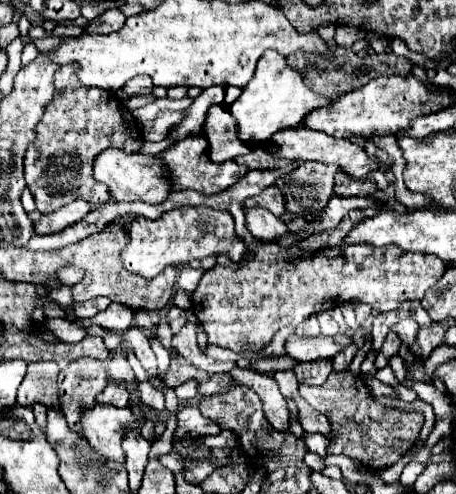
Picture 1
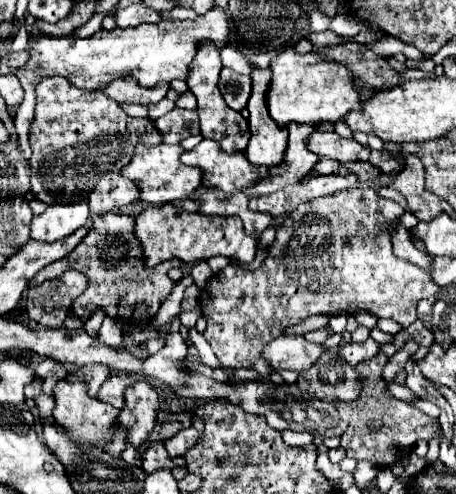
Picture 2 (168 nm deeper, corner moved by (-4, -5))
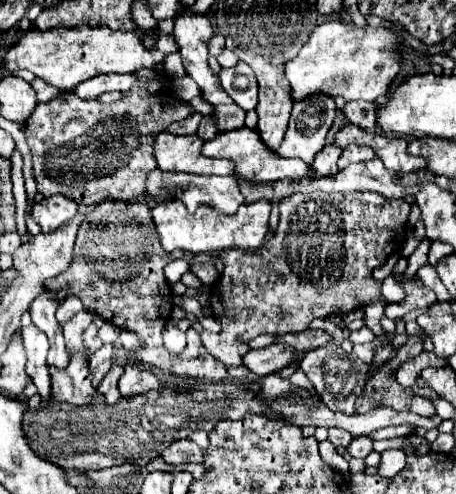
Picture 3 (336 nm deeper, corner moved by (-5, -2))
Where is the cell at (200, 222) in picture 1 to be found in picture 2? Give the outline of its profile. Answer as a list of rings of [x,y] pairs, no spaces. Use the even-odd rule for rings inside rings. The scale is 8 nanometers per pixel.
[[[177,204],[145,208],[135,218],[135,238],[143,250],[143,266],[153,268],[159,262],[179,258],[183,264],[197,264],[213,256],[237,258],[241,264],[251,264],[257,252],[255,236],[245,234],[237,216],[205,216],[181,210]]]

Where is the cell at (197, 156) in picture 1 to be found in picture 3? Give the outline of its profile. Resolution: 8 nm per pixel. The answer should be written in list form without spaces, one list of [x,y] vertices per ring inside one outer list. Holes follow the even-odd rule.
[[[240,129],[240,131],[224,131],[222,135],[218,135],[212,141],[204,143],[202,153],[206,157],[226,157],[232,159],[236,163],[234,173],[244,177],[244,179],[252,179],[252,181],[280,181],[280,179],[300,179],[300,177],[314,177],[314,169],[310,165],[306,165],[302,159],[284,159],[280,155],[276,155],[276,151],[268,151],[268,147],[264,147],[264,143],[260,143],[260,135],[256,135],[256,129]]]

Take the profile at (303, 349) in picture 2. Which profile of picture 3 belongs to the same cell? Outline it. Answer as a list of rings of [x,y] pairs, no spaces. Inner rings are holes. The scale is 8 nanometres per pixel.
[[[274,343],[268,347],[260,347],[260,349],[250,349],[244,359],[242,365],[256,377],[266,377],[272,373],[278,373],[280,369],[288,367],[292,361],[298,361],[298,353],[290,347],[284,347],[284,343]]]

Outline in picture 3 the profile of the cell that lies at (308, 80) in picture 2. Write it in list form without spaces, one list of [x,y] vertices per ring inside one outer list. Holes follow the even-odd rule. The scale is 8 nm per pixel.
[[[330,19],[318,25],[300,53],[286,63],[294,101],[302,101],[312,93],[342,95],[346,101],[378,101],[388,93],[394,79],[400,77],[404,33],[406,29],[400,23],[390,23],[390,27],[358,27],[354,23],[348,25],[340,19]]]

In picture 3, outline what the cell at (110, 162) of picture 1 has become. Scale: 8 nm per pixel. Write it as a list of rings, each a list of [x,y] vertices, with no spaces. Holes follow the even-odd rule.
[[[162,131],[154,143],[154,157],[162,171],[196,175],[232,175],[230,159],[208,159],[200,155],[204,139],[198,135],[172,135]]]

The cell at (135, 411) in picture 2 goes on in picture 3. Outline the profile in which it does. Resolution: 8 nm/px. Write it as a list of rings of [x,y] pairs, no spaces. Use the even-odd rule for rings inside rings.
[[[126,365],[118,385],[120,385],[120,393],[126,395],[126,397],[160,389],[158,377],[148,369],[140,369],[138,365]]]

